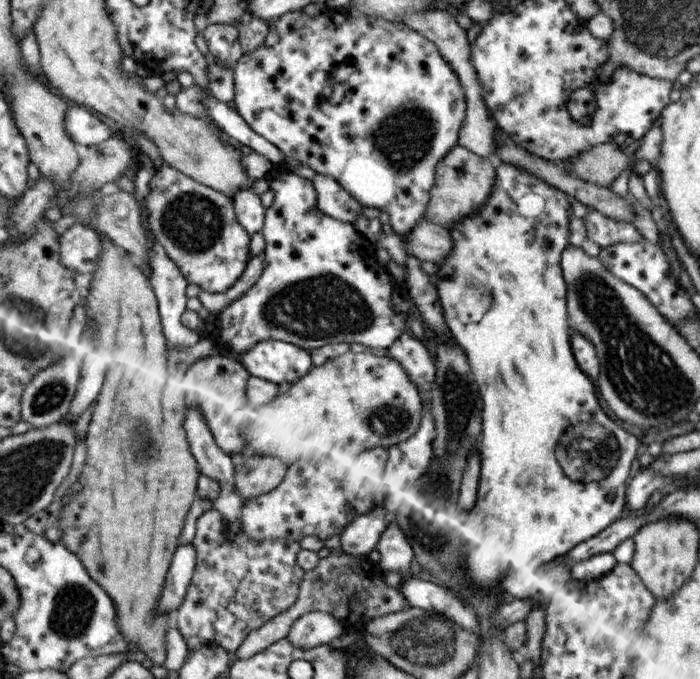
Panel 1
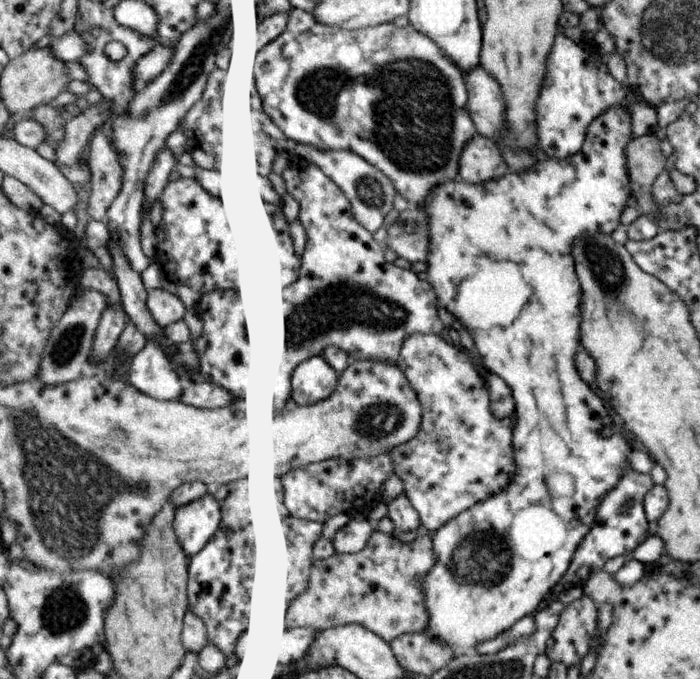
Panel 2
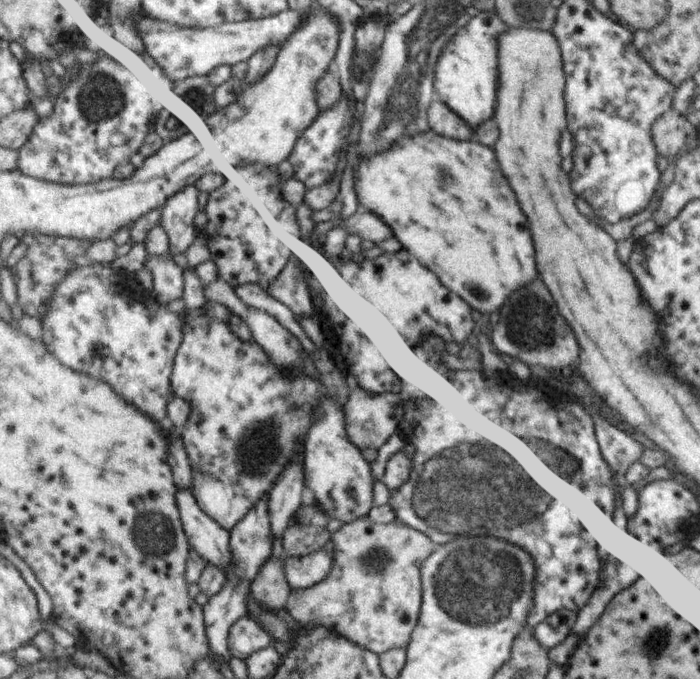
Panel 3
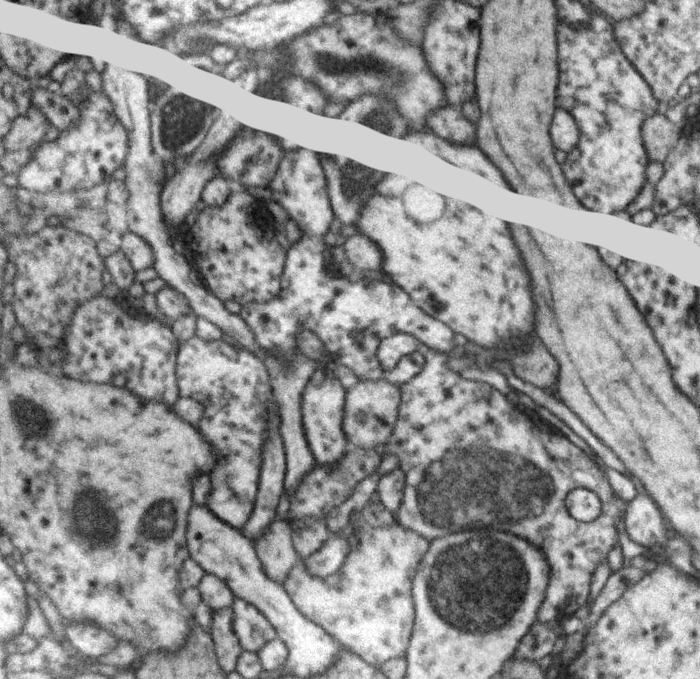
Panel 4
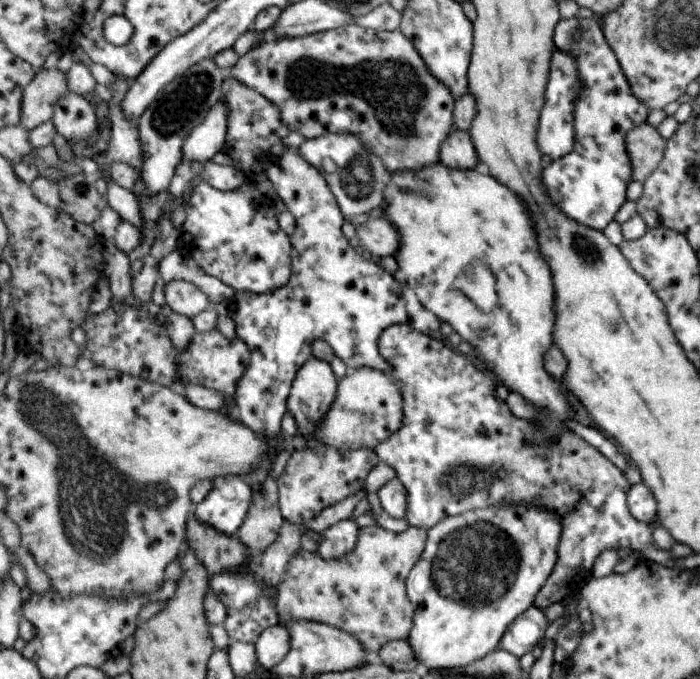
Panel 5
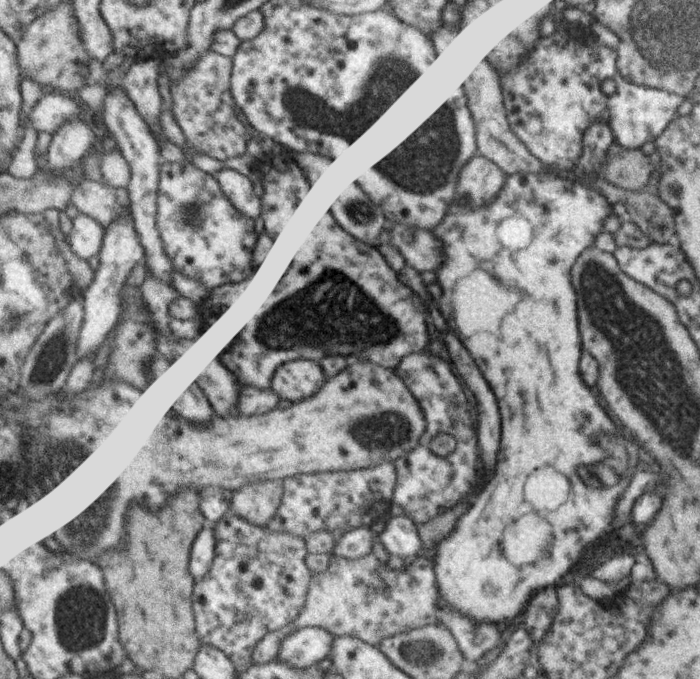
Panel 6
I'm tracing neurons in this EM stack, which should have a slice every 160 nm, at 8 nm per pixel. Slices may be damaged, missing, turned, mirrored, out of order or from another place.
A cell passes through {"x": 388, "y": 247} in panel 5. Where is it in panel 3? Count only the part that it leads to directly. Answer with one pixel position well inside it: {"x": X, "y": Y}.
{"x": 363, "y": 224}

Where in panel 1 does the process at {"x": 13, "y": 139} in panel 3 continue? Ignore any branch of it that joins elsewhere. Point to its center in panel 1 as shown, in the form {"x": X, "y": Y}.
{"x": 80, "y": 49}

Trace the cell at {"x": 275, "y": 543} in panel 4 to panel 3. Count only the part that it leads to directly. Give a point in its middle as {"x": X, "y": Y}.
{"x": 271, "y": 588}

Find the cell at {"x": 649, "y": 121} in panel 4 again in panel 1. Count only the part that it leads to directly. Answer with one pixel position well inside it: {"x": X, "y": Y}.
{"x": 600, "y": 165}

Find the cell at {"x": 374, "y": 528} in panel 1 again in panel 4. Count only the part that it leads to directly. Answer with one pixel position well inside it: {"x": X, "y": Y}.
{"x": 331, "y": 559}

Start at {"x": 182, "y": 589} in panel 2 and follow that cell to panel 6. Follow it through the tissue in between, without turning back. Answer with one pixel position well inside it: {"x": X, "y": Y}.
{"x": 155, "y": 591}

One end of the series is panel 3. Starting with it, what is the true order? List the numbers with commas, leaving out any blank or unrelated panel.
3, 4, 5, 2, 6, 1

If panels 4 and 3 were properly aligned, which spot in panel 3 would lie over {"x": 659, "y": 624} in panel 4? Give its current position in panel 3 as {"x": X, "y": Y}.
{"x": 652, "y": 624}

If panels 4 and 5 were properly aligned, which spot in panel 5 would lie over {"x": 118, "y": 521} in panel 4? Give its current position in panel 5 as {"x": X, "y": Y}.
{"x": 121, "y": 511}

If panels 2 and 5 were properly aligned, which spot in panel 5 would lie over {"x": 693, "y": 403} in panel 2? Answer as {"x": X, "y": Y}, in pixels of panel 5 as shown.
{"x": 675, "y": 403}

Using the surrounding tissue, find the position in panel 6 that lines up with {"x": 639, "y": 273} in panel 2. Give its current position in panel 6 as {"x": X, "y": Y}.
{"x": 634, "y": 281}

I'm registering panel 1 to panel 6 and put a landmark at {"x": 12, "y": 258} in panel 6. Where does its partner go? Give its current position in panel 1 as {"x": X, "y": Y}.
{"x": 16, "y": 264}

